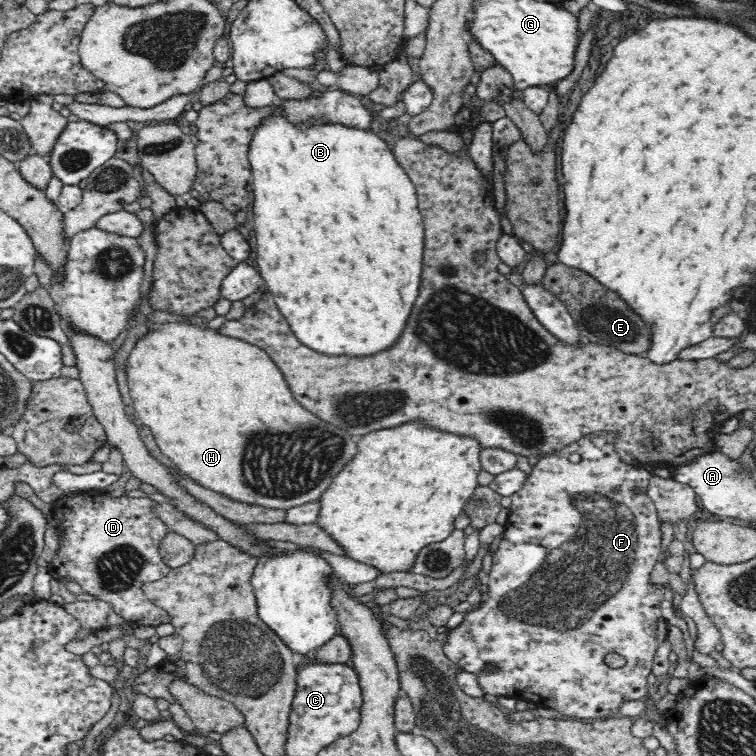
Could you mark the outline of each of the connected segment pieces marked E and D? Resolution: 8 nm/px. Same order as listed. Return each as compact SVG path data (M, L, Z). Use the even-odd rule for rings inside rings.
M554 263L545 270L541 286L556 295L567 307L584 341L608 346L624 354L645 355L652 348L652 325L641 318L620 294L596 282L590 273L564 263Z
M95 490L81 493L64 494L53 502L52 512L57 517L60 544L56 548L54 558L45 569L51 578L60 583L76 582L84 593L110 605L126 622L134 626L158 626L171 622L168 612L153 605L145 596L143 587L166 577L173 569L161 558L159 547L163 539L170 533L168 526L156 516L156 504L153 497L109 496L106 492Z

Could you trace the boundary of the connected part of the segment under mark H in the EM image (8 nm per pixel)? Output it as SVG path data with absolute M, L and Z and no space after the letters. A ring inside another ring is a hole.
M164 322L160 326L155 326L146 334L142 335L130 349L126 358L127 385L133 408L130 413L137 416L137 420L143 425L150 427L155 442L160 447L161 452L176 464L180 473L186 474L192 480L198 481L201 485L212 489L217 493L265 507L286 509L298 506L299 504L320 499L323 492L328 488L336 473L354 456L356 452L356 439L345 430L327 423L325 420L316 418L316 414L310 414L300 406L294 397L288 383L283 377L278 365L270 358L270 355L259 346L250 344L240 338L230 337L222 334L220 329L198 326L192 322Z

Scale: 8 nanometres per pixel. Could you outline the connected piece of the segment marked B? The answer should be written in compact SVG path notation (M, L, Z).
M273 106L272 114L255 126L247 152L252 171L253 219L250 224L256 236L256 264L258 272L266 281L275 303L288 320L292 332L301 343L318 352L330 355L363 357L394 344L404 328L412 304L418 294L422 270L424 227L416 188L404 167L396 160L392 148L372 129L360 129L338 122L290 122L285 110Z

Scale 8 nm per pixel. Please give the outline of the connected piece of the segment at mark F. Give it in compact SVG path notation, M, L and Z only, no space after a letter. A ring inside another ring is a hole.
M596 432L595 434L590 434L590 436L586 436L586 438L582 438L582 440L578 440L578 442L574 442L574 444L570 444L561 448L559 451L556 451L553 455L544 455L538 459L538 462L532 466L531 472L528 475L524 486L517 490L513 495L510 495L511 504L508 513L507 521L505 522L505 530L503 535L501 536L502 540L498 542L498 550L493 557L492 570L489 573L490 579L488 584L488 595L490 596L489 600L481 607L474 607L471 609L471 613L468 613L465 619L453 629L450 629L449 637L445 644L443 644L443 649L445 652L445 656L453 663L453 665L457 665L460 669L469 672L478 674L477 682L482 689L484 695L488 696L510 696L510 698L522 699L522 700L530 700L538 706L542 706L544 708L552 708L552 710L558 710L562 715L566 715L570 718L578 719L578 718L607 718L609 714L612 712L617 712L622 703L625 703L629 700L638 700L644 699L644 696L648 693L648 688L646 688L646 684L648 684L648 675L653 670L653 660L655 658L656 649L665 641L666 638L666 626L668 623L662 617L660 613L660 602L662 600L666 600L670 598L670 591L664 590L662 585L652 586L651 583L648 582L649 574L652 571L653 566L659 562L661 552L662 552L662 534L660 531L660 517L658 517L658 513L656 510L656 505L653 504L653 500L647 495L644 487L649 484L649 474L646 470L643 469L642 466L637 467L634 465L629 465L628 463L622 462L616 451L613 449L613 438L615 434L611 434L611 432ZM617 486L619 488L619 493L612 493L612 488ZM608 652L614 652L614 654L620 654L620 656L626 659L625 667L618 668L612 670L608 668L604 664L604 657ZM488 662L492 662L499 667L498 674L490 674L484 671L484 666L488 664Z

